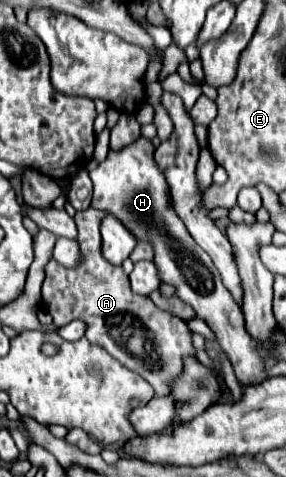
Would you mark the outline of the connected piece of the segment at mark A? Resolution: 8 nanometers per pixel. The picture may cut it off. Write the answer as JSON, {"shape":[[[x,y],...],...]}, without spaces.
{"shape":[[[93,207],[77,211],[77,241],[83,249],[83,265],[79,265],[79,269],[67,269],[55,259],[45,265],[45,281],[41,291],[43,307],[49,311],[57,327],[65,327],[73,319],[85,321],[87,339],[93,345],[103,347],[127,369],[149,381],[155,389],[155,395],[167,395],[169,383],[183,369],[183,355],[195,355],[191,331],[183,319],[157,309],[151,299],[135,295],[129,287],[129,277],[123,273],[123,267],[111,265],[101,255],[99,225],[105,215],[105,211]]]}

